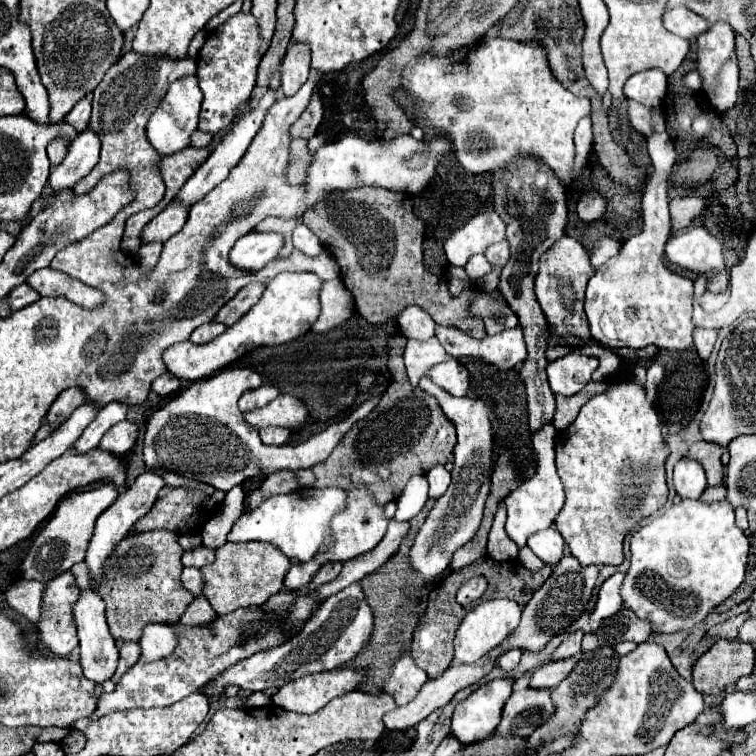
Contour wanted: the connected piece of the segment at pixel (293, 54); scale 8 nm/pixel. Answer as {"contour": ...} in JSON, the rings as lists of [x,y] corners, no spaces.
{"contour":[[[293,41],[281,63],[281,93],[291,97],[299,91],[299,87],[307,81],[311,71],[311,49],[307,45],[299,45]]]}

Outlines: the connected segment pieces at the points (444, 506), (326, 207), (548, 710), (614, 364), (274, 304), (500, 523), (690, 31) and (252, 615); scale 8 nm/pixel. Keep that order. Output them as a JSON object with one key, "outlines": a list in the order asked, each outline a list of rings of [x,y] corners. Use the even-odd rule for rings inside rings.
{"outlines":[[[[429,377],[421,379],[419,387],[423,391],[427,391],[429,395],[433,395],[439,401],[447,419],[455,423],[457,445],[455,445],[455,461],[453,461],[451,473],[443,465],[437,465],[427,473],[429,497],[433,497],[433,499],[439,497],[439,499],[435,503],[435,507],[431,509],[427,521],[419,529],[415,543],[411,547],[411,553],[409,553],[409,563],[417,571],[417,579],[413,581],[415,587],[423,587],[431,579],[439,577],[451,563],[453,553],[459,547],[463,547],[477,533],[477,527],[483,517],[485,501],[487,501],[487,495],[491,489],[493,449],[495,449],[493,427],[491,427],[493,403],[489,399],[477,399],[477,397],[457,399],[457,397],[449,395],[445,389],[441,389],[439,385],[435,385]],[[451,475],[453,475],[453,481],[451,481]],[[449,481],[451,481],[451,485],[449,485]]],[[[357,187],[349,191],[331,191],[323,201],[319,201],[319,205],[313,205],[311,209],[307,209],[307,213],[303,213],[303,223],[321,239],[323,247],[339,261],[343,283],[351,291],[359,315],[365,317],[371,325],[387,323],[387,319],[399,317],[409,305],[417,305],[425,313],[429,313],[437,325],[455,327],[475,339],[485,337],[483,321],[467,313],[473,295],[463,293],[459,297],[451,297],[447,291],[447,281],[443,277],[431,275],[423,267],[421,245],[425,229],[423,223],[413,213],[413,201],[409,199],[409,195],[395,193],[383,187]]],[[[523,689],[513,691],[505,709],[497,733],[529,737],[539,725],[547,723],[555,705],[551,701],[551,689]]],[[[596,344],[583,346],[580,351],[583,354],[595,356],[600,361],[597,371],[595,371],[593,377],[591,377],[591,381],[601,381],[601,379],[613,375],[613,373],[619,369],[619,365],[621,365],[621,357],[615,355],[613,351],[607,351],[607,349],[602,346]]],[[[279,273],[275,279],[267,283],[259,303],[233,327],[227,327],[223,335],[219,335],[217,339],[205,345],[195,345],[191,341],[171,345],[163,353],[167,371],[179,379],[189,379],[189,381],[203,379],[257,347],[283,345],[301,337],[311,329],[311,325],[317,321],[321,313],[321,305],[319,305],[321,285],[323,281],[315,273]]],[[[499,509],[497,517],[495,517],[495,523],[493,523],[491,533],[489,533],[487,551],[495,561],[517,559],[519,547],[511,539],[507,539],[507,533],[505,533],[505,509]]],[[[675,7],[675,9],[665,11],[663,23],[671,33],[675,33],[683,39],[695,39],[709,29],[709,23],[703,17],[699,17],[697,13],[689,11],[687,7]]],[[[299,597],[291,607],[289,607],[289,629],[291,633],[283,633],[281,631],[281,623],[277,623],[275,617],[263,613],[259,607],[245,607],[245,609],[237,609],[229,615],[219,615],[211,625],[205,625],[205,627],[191,627],[191,625],[181,625],[181,623],[175,623],[179,625],[179,645],[177,649],[161,659],[161,661],[155,661],[155,663],[135,663],[125,675],[123,675],[123,681],[117,683],[117,689],[113,693],[103,693],[99,697],[99,705],[97,705],[97,711],[93,713],[93,717],[99,717],[99,715],[105,715],[105,713],[111,713],[111,711],[129,711],[129,709],[137,709],[137,707],[167,707],[167,705],[173,705],[181,699],[185,699],[187,695],[191,693],[197,693],[201,691],[211,679],[215,679],[219,673],[223,673],[227,667],[259,653],[259,651],[267,651],[275,645],[281,645],[283,641],[287,641],[295,629],[299,629],[309,617],[311,613],[319,607],[319,603],[313,599],[313,597]]]]}

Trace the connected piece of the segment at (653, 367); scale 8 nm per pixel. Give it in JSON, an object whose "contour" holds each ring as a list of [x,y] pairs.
{"contour":[[[653,361],[649,365],[649,369],[647,369],[647,385],[657,385],[663,379],[663,375],[665,375],[663,365],[659,365],[657,361]]]}

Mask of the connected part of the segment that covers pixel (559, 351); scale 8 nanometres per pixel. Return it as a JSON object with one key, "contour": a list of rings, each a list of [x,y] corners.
{"contour":[[[555,345],[553,347],[549,346],[546,351],[547,359],[549,361],[556,360],[558,358],[564,357],[572,350],[574,350],[574,347],[570,345]]]}

